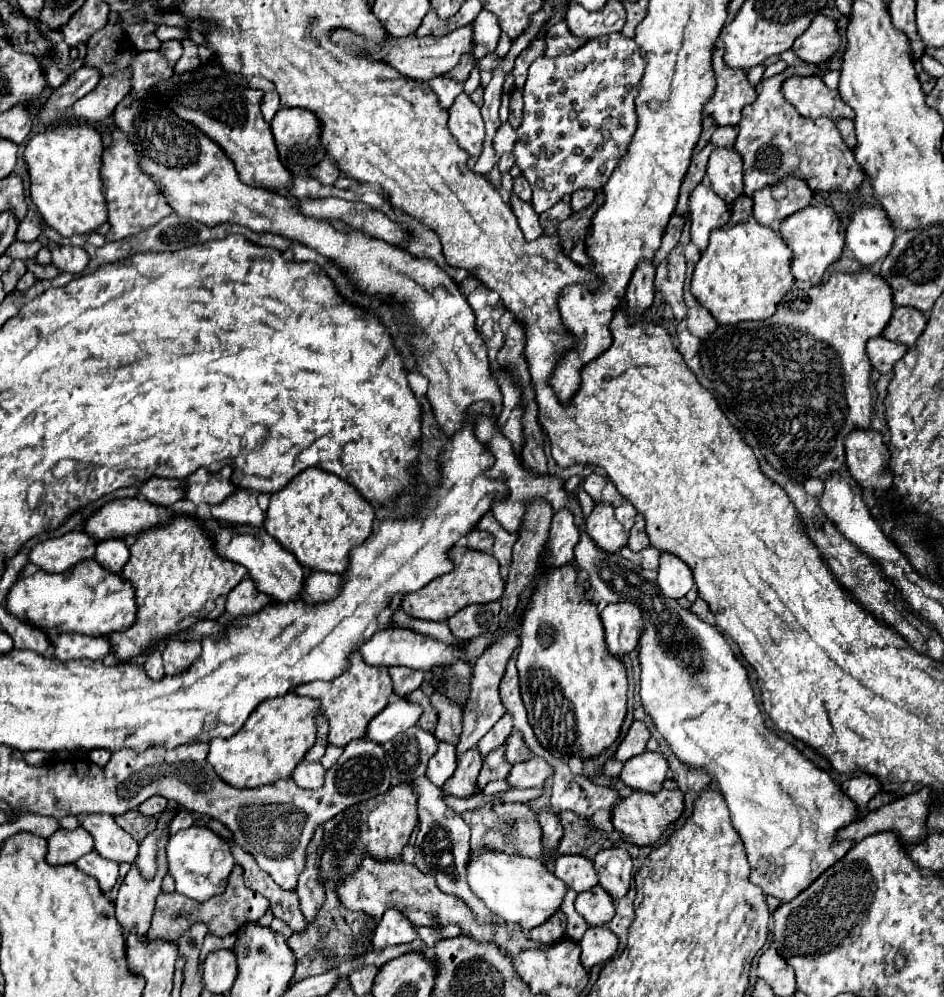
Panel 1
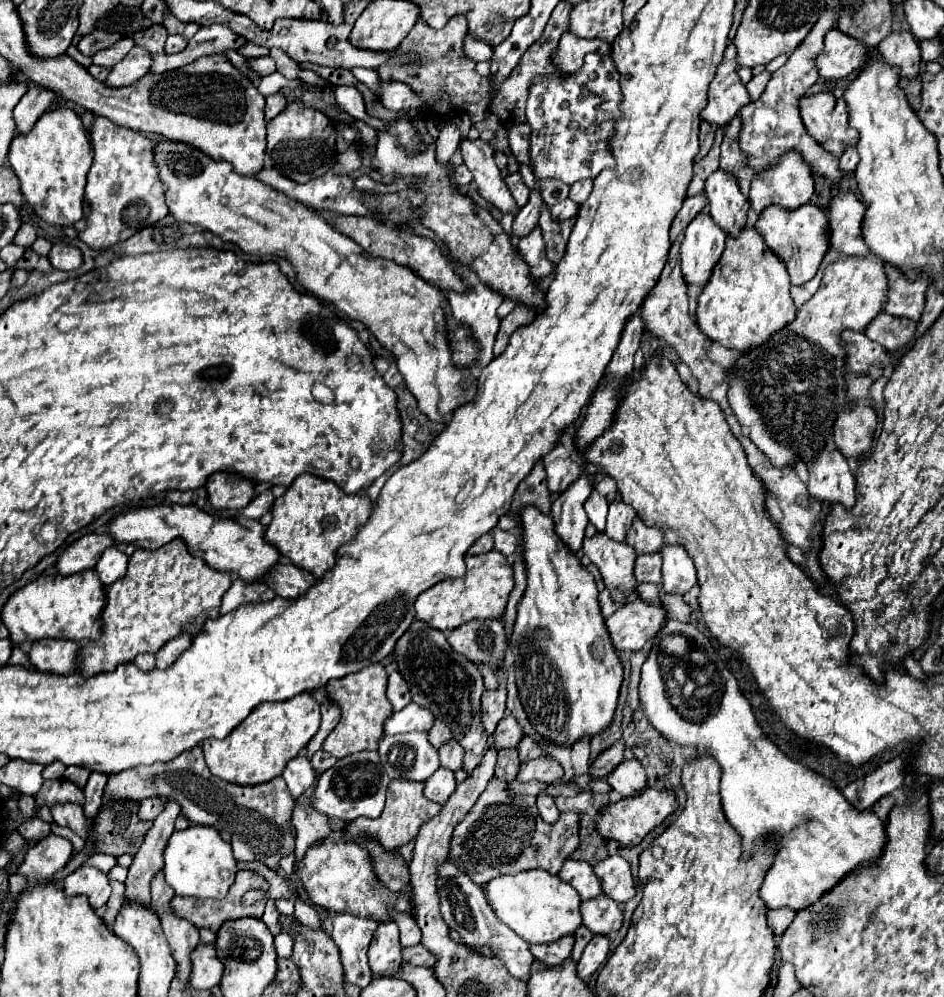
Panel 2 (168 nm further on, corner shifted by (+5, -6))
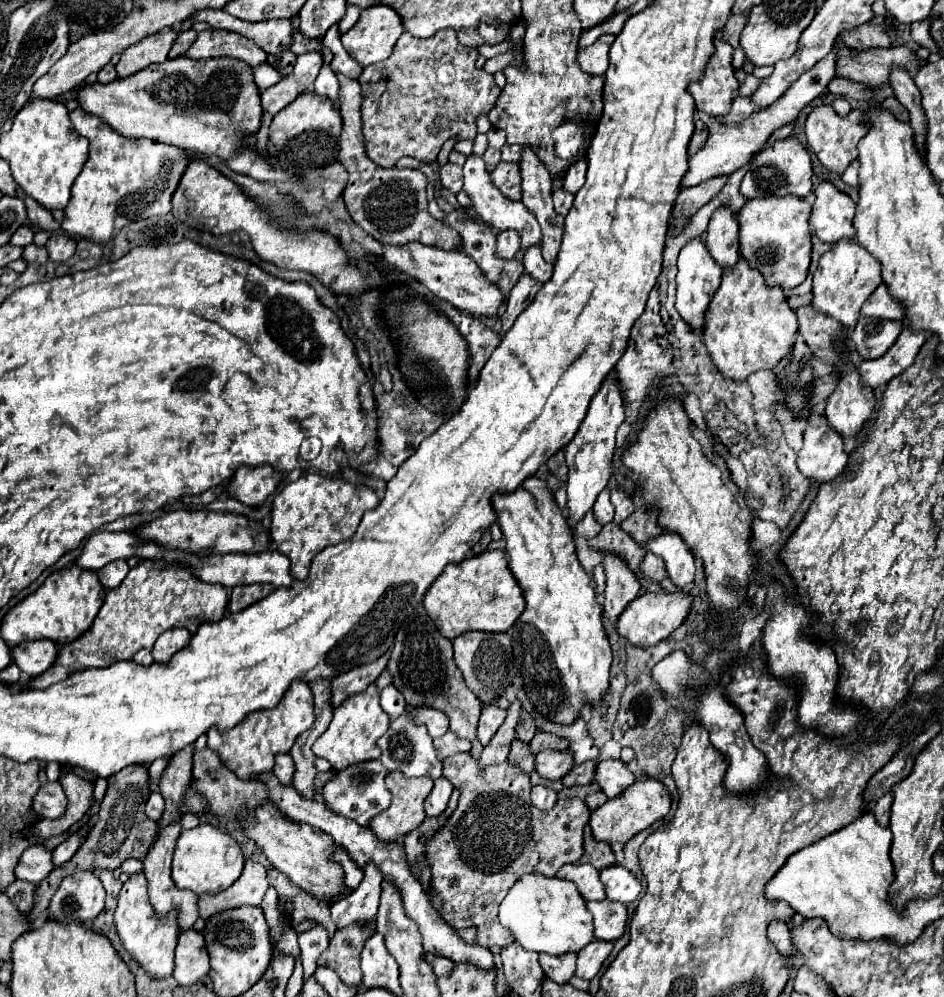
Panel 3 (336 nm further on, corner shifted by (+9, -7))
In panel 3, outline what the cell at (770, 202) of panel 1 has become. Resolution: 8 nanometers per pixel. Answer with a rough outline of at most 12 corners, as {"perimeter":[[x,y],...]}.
{"perimeter":[[797,138],[763,148],[741,182],[747,200],[805,198],[811,158]]}

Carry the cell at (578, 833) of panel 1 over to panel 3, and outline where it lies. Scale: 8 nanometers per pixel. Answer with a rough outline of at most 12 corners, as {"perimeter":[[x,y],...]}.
{"perimeter":[[585,826],[581,862],[597,870],[615,864],[607,842],[597,842]]}

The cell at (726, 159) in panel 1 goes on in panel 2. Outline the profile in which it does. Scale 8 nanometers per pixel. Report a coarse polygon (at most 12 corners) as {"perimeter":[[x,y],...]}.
{"perimeter":[[715,171],[707,183],[711,219],[731,237],[747,223],[737,179]]}

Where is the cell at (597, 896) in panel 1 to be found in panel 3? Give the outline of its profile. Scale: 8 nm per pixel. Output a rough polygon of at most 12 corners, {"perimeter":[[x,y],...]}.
{"perimeter":[[587,902],[595,938],[613,942],[625,932],[625,904]]}

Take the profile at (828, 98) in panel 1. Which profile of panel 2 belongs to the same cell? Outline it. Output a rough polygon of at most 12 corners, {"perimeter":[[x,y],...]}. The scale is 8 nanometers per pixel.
{"perimeter":[[803,97],[807,133],[833,157],[859,141],[845,101]]}

